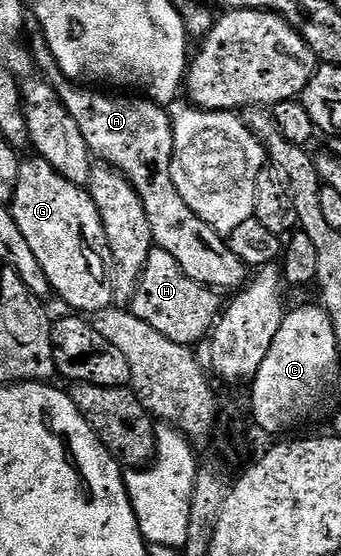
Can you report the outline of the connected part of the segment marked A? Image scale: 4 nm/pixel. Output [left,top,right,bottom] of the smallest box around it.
[33,38,247,289]

